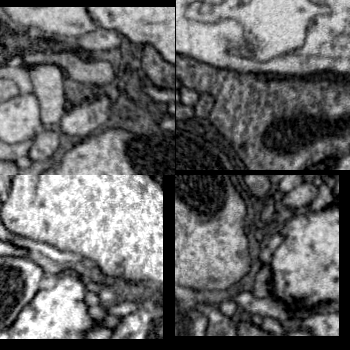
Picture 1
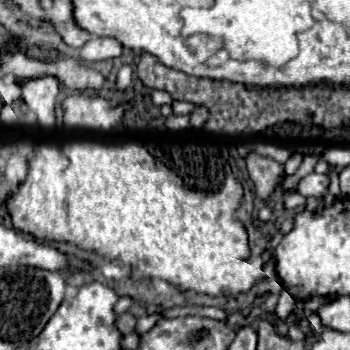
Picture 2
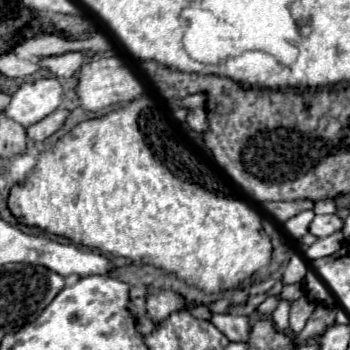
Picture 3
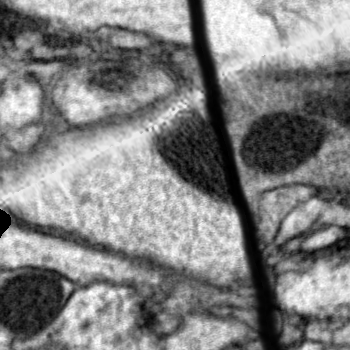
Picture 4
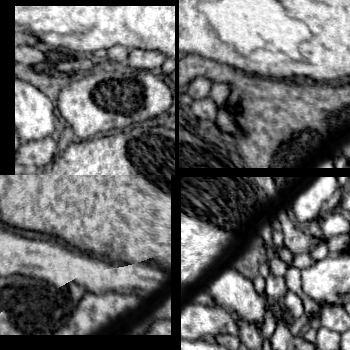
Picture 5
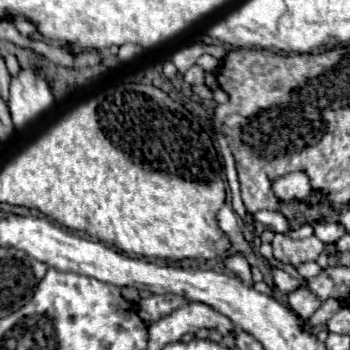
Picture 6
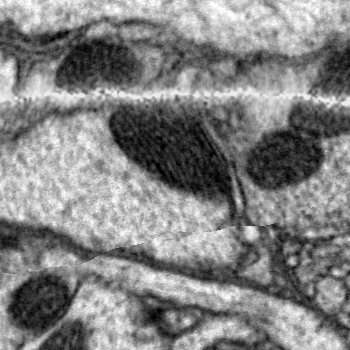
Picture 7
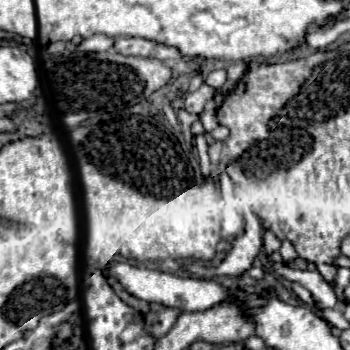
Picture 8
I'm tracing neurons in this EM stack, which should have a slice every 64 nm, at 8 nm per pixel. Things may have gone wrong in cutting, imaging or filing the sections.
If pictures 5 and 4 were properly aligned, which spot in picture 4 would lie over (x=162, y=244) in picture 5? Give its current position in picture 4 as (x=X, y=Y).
(x=173, y=231)

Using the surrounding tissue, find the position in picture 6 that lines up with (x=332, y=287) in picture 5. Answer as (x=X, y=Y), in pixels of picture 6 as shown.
(x=334, y=293)

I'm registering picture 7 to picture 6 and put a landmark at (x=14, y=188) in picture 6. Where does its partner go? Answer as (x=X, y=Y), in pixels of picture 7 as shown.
(x=29, y=212)

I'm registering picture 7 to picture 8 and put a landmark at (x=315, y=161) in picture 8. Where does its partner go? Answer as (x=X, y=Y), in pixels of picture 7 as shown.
(x=322, y=176)

